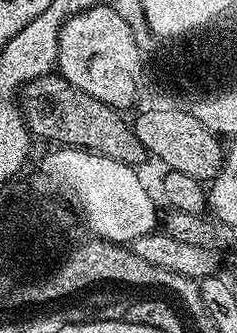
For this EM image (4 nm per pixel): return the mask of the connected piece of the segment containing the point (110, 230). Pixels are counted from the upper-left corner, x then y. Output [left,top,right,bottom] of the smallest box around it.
[33,147,159,244]

